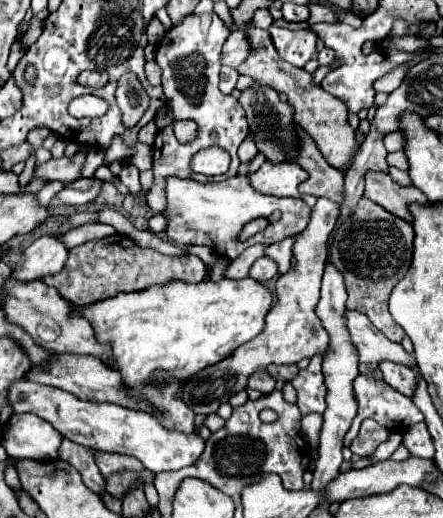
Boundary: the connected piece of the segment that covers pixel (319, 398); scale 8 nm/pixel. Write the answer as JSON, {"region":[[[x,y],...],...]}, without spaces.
{"region":[[[313,356],[309,368],[299,370],[299,374],[291,380],[297,390],[297,406],[303,416],[311,412],[325,410],[325,384],[321,372],[321,356]]]}

